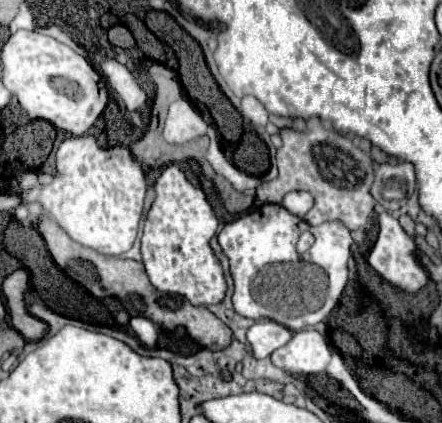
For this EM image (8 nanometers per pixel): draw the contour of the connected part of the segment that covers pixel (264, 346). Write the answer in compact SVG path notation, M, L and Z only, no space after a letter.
M260 321L248 329L248 345L254 359L264 359L290 341L292 333L274 321Z

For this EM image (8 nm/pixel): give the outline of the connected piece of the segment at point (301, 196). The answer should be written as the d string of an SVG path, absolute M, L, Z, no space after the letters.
M292 191L282 199L282 207L294 213L296 217L304 217L314 205L314 199L306 191Z

